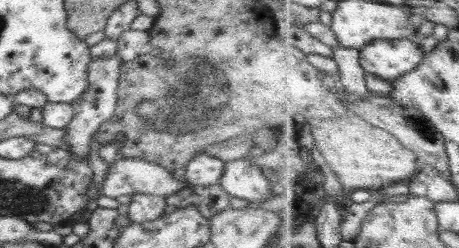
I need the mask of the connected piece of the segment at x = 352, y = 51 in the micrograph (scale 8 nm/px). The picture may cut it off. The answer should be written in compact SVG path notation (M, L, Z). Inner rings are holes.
M341 46L335 51L335 57L340 64L339 80L355 95L365 100L371 98L372 93L366 85L367 69L362 65L361 49Z

